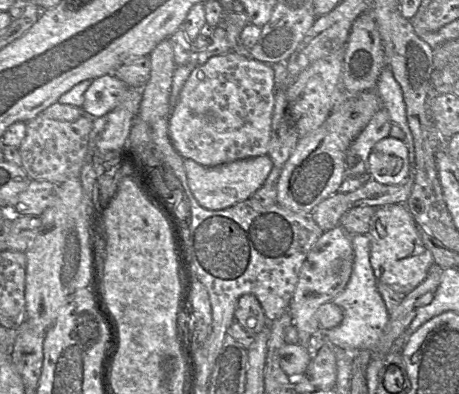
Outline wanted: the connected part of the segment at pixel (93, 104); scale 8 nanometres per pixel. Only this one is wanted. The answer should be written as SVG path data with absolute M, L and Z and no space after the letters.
M113 73L94 79L84 93L82 110L91 118L104 116L123 100L128 86Z

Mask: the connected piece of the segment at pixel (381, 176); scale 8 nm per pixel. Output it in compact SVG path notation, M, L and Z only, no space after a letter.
M388 136L377 142L368 157L371 179L383 185L397 185L409 175L409 150L404 141Z

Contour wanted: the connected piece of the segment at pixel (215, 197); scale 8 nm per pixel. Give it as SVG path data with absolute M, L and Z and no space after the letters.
M266 154L253 158L236 160L213 167L203 166L191 159L184 158L184 168L190 190L198 204L207 210L222 210L252 197L264 184L274 167Z

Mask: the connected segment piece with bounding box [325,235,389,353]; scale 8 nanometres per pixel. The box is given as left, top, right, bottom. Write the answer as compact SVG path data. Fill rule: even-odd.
M352 235L354 262L346 287L331 302L339 306L343 313L341 323L325 332L329 345L346 352L368 350L373 353L388 322L389 314L377 290L377 280L370 265L370 243L366 235Z

